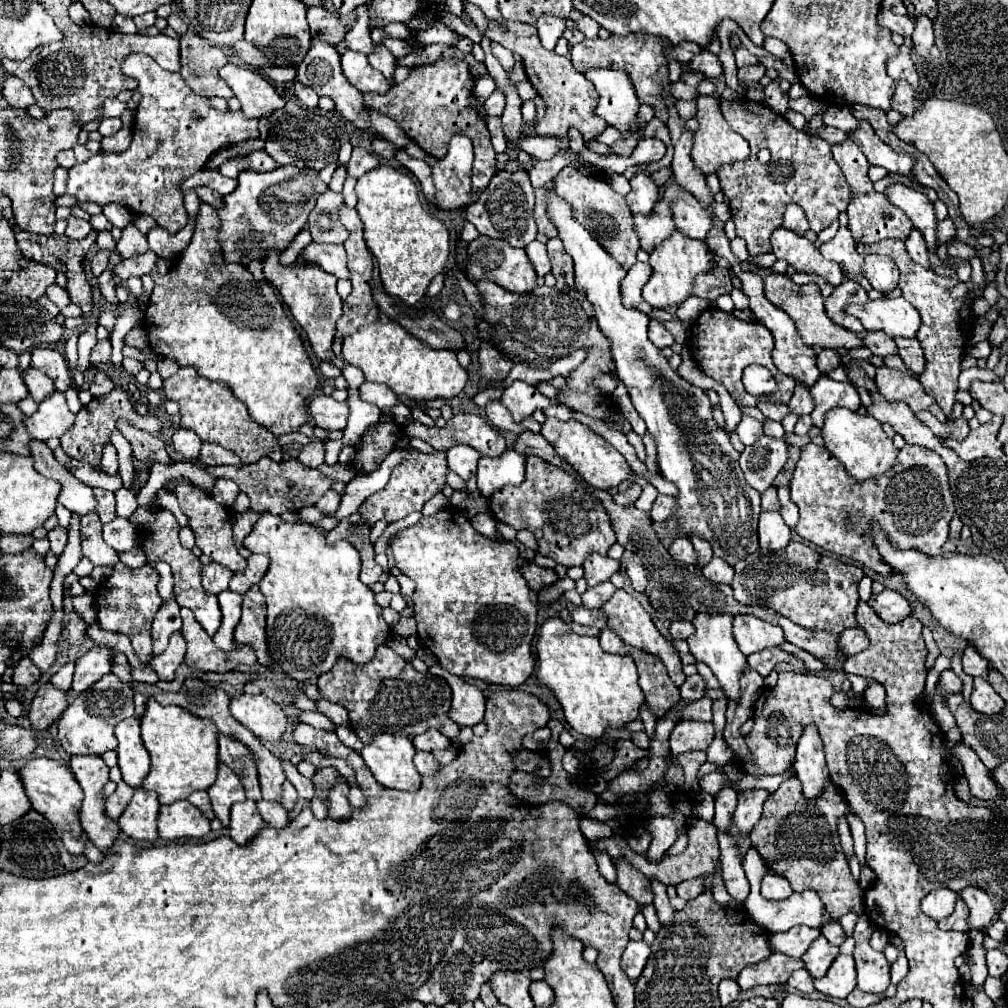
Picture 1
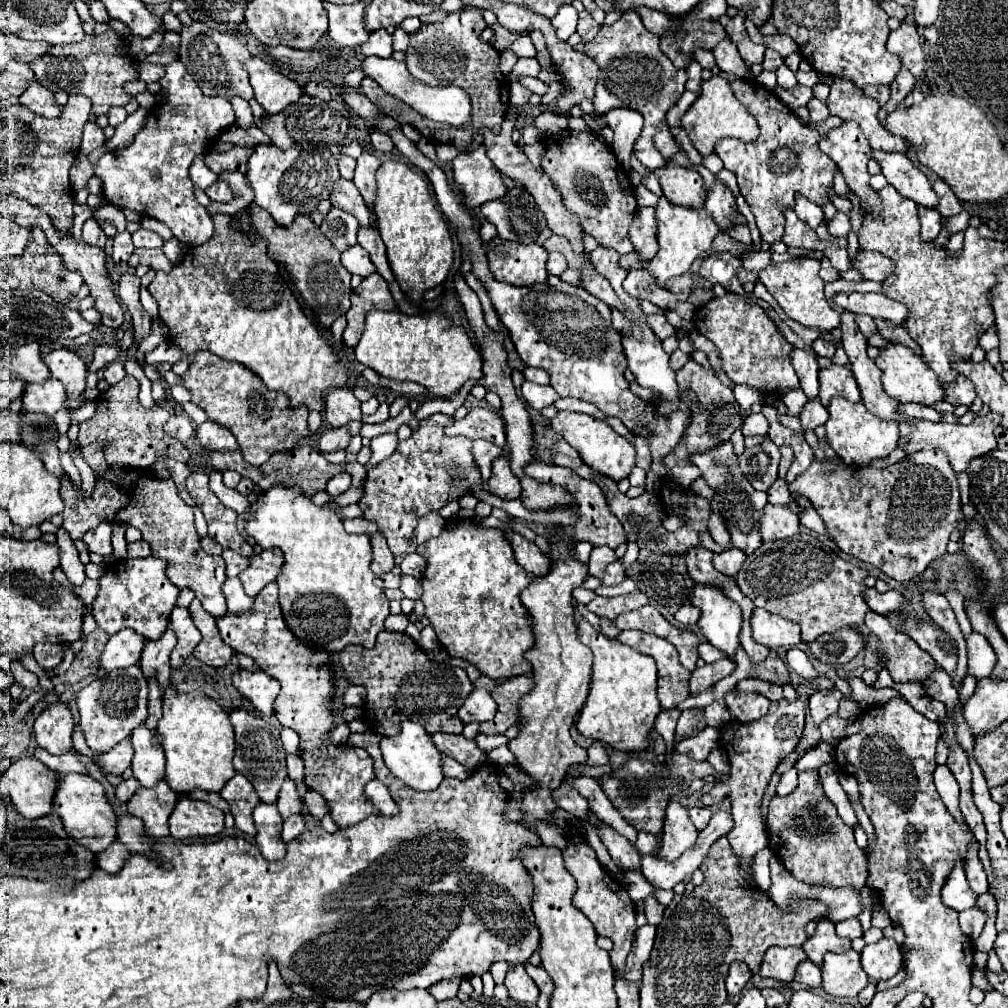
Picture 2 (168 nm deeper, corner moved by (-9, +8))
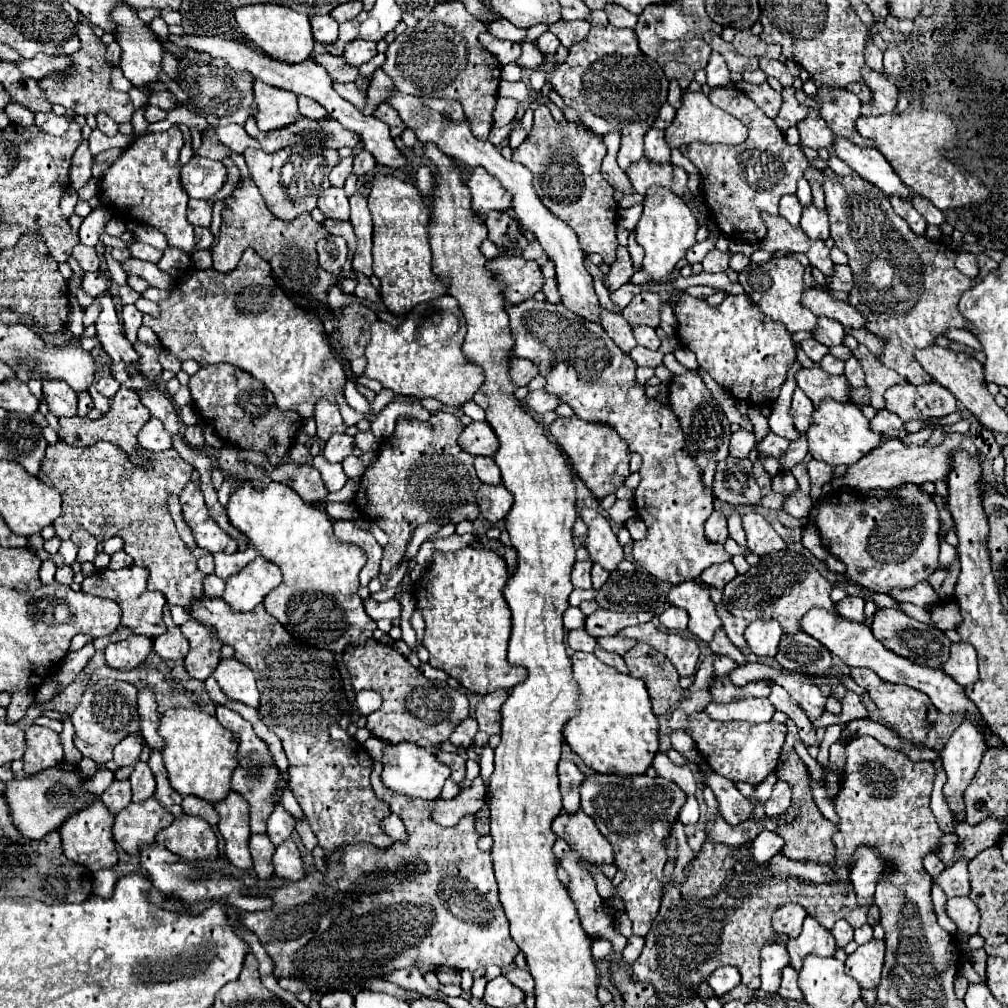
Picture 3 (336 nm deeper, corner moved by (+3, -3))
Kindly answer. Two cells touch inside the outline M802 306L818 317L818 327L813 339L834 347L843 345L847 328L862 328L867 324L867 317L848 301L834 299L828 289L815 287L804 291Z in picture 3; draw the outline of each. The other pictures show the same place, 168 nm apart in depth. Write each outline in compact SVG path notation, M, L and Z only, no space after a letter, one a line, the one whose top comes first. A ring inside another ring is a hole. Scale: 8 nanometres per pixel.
M815 287L804 291L802 306L816 317L833 319L844 325L844 328L862 328L867 324L867 317L848 301L834 299L828 289Z
M820 317L818 319L818 327L815 333L813 333L813 339L830 348L843 345L846 334L847 328L844 328L844 325L838 321Z

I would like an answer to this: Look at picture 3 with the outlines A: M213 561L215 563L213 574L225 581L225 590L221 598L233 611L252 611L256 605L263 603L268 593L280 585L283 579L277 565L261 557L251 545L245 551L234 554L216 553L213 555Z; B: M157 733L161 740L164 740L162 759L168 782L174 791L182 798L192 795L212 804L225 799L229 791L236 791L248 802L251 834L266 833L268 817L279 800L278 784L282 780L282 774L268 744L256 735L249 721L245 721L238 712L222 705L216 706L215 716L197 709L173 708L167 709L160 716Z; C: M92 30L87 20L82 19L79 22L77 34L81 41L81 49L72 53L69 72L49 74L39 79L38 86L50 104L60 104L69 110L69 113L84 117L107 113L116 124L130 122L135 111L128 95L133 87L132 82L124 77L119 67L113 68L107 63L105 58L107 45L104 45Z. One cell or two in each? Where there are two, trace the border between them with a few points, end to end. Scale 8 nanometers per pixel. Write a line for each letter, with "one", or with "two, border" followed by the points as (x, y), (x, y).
A: two, border (258, 554), (241, 569), (226, 581)
B: two, border (215, 715), (215, 718), (236, 738), (236, 763), (230, 777), (231, 789)
C: two, border (113, 68), (110, 73), (109, 85), (115, 90), (127, 92)

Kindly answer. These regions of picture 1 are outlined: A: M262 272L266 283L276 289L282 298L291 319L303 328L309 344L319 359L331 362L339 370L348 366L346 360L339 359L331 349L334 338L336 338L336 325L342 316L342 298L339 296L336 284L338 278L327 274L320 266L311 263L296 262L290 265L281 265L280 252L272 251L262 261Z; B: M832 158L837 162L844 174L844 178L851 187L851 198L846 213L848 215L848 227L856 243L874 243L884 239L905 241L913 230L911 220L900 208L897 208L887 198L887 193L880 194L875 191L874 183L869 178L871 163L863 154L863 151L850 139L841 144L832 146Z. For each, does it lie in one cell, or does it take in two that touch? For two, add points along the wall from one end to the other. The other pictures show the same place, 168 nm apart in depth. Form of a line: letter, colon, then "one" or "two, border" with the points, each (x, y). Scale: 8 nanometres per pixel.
A: one
B: one

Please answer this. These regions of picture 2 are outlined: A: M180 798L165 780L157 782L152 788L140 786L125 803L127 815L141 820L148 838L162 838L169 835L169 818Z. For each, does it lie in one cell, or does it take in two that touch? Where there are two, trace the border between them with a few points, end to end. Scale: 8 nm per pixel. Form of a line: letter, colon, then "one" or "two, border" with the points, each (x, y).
A: one

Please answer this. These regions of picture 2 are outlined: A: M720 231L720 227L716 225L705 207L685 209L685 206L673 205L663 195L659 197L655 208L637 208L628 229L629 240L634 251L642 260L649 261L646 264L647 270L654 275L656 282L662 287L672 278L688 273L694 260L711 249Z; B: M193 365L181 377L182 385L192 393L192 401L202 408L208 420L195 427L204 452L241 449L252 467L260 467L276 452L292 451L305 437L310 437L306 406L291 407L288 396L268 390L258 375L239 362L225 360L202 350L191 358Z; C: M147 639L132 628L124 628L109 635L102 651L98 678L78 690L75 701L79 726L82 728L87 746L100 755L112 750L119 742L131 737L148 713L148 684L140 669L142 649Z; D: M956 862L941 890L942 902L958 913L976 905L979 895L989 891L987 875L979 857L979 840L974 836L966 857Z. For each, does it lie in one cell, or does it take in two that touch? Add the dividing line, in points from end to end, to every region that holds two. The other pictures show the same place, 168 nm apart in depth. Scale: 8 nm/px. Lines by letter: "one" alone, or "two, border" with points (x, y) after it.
A: two, border (655, 208), (655, 240), (657, 250), (649, 261)
B: two, border (208, 419), (223, 425), (235, 437), (239, 448)
C: two, border (138, 665), (135, 664), (107, 672), (100, 672)
D: two, border (964, 864), (963, 869), (967, 884), (979, 894)

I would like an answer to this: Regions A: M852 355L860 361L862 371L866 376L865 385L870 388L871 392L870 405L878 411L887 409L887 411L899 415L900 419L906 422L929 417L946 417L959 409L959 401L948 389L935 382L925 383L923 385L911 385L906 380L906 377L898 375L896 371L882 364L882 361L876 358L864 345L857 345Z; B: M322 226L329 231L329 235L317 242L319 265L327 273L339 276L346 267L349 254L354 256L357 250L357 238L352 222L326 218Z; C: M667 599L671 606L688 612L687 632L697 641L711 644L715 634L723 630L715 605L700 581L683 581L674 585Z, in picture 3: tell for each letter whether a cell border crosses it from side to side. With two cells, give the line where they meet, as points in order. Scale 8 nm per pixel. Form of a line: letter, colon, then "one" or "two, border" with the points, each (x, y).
A: two, border (908, 383), (891, 386), (884, 392), (885, 408)
B: two, border (329, 234), (340, 236), (346, 243), (349, 253)
C: one

